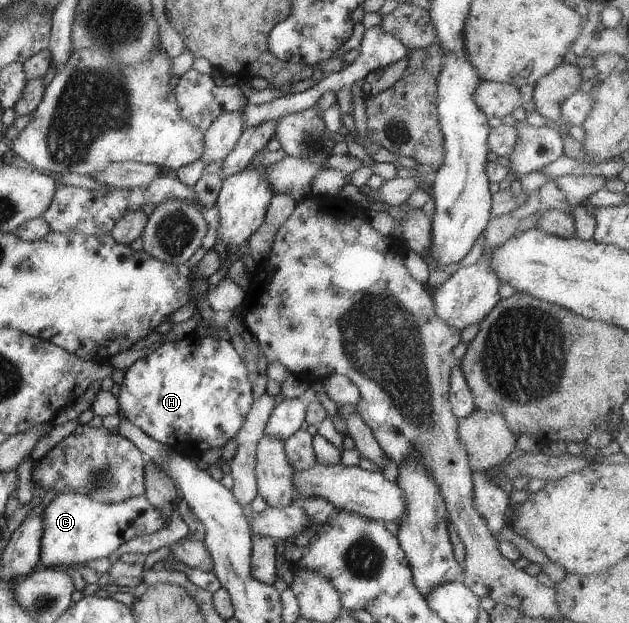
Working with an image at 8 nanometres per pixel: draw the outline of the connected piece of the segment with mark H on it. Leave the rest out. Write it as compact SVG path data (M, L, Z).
M192 332L180 341L162 343L125 371L118 393L119 412L152 440L172 449L174 453L198 460L205 451L224 447L230 440L235 440L250 413L254 400L253 385L242 361L234 345L219 337L199 337Z

